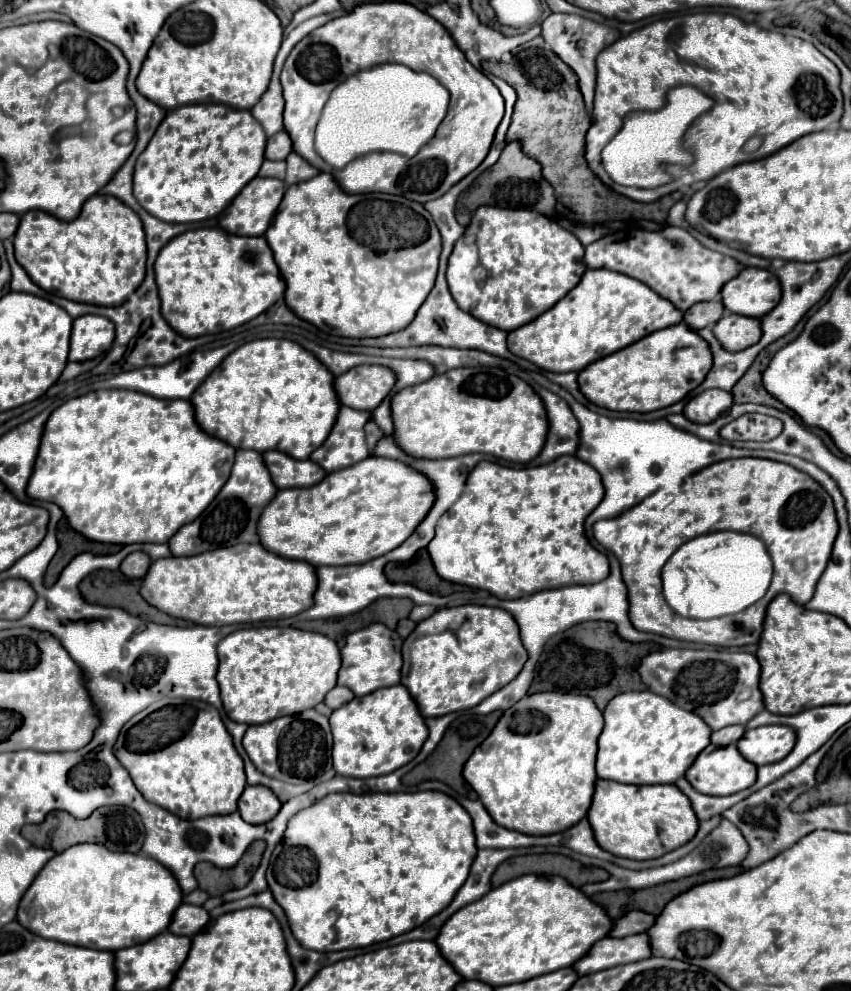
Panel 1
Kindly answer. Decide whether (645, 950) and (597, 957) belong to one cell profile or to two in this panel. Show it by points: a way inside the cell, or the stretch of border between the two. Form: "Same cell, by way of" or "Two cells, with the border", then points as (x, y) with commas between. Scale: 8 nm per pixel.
Same cell, by way of (617, 960)

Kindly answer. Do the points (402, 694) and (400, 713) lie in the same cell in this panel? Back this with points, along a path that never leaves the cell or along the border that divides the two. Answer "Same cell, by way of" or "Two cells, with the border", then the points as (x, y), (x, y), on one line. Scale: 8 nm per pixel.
Same cell, by way of (399, 705)

